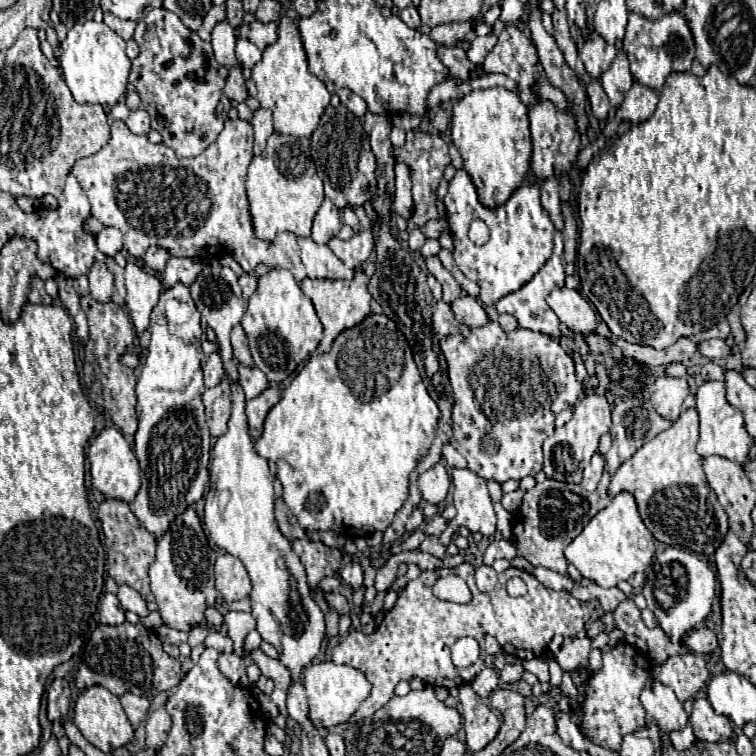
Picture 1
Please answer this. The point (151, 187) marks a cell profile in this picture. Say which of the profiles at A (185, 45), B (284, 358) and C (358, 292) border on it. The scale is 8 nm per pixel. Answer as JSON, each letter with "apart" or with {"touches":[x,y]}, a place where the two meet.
{"A":{"touches":[218,135]},"B":{"touches":[289,270]},"C":{"touches":[328,278]}}

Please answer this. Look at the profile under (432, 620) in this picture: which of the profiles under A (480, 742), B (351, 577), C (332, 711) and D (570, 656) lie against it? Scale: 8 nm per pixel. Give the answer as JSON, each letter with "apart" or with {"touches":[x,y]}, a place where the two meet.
{"A":{"touches":[459,685]},"B":"apart","C":{"touches":[363,674]},"D":{"touches":[573,637]}}

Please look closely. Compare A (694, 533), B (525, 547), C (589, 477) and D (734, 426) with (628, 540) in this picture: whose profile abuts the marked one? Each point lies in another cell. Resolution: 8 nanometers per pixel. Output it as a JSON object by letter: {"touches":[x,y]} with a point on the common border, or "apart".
{"A":{"touches":[638,511]},"B":{"touches":[581,531]},"C":"apart","D":"apart"}

